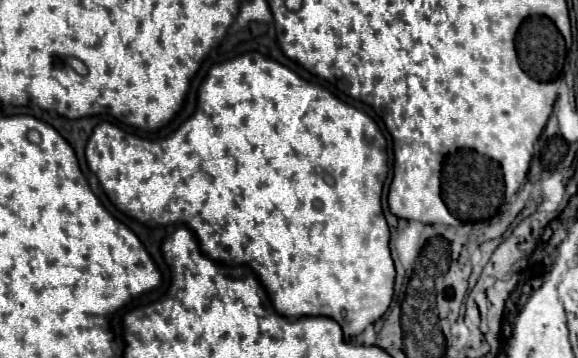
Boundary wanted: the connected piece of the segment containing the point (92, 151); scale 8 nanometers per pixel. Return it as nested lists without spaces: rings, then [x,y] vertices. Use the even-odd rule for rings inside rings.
[[[242,55],[232,61],[214,65],[204,79],[200,91],[198,91],[198,109],[194,117],[190,117],[186,123],[180,125],[176,133],[172,133],[166,139],[160,141],[148,141],[140,139],[132,133],[126,133],[118,129],[116,125],[102,123],[94,129],[92,137],[86,145],[86,161],[90,171],[98,177],[104,193],[108,199],[128,217],[134,217],[142,223],[178,223],[196,235],[200,249],[206,257],[218,263],[230,263],[230,265],[248,265],[260,279],[260,283],[276,293],[276,311],[284,317],[306,317],[306,315],[326,315],[334,319],[342,331],[344,339],[352,341],[356,339],[370,323],[376,323],[390,307],[392,295],[394,295],[394,263],[390,257],[390,231],[386,225],[386,219],[382,215],[382,185],[388,175],[386,165],[386,139],[378,125],[356,107],[342,103],[338,97],[334,97],[330,91],[326,91],[320,85],[308,83],[300,79],[294,71],[288,67],[266,59],[264,55]]]

